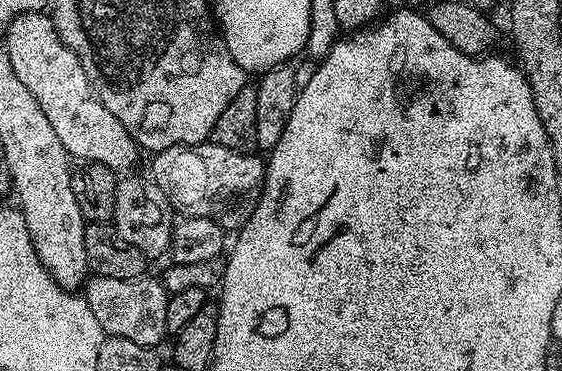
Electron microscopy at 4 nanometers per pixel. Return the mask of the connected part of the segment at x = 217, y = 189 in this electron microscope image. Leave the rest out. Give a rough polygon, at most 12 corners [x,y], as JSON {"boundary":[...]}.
{"boundary":[[211,141],[151,156],[173,212],[239,229],[266,163]]}

